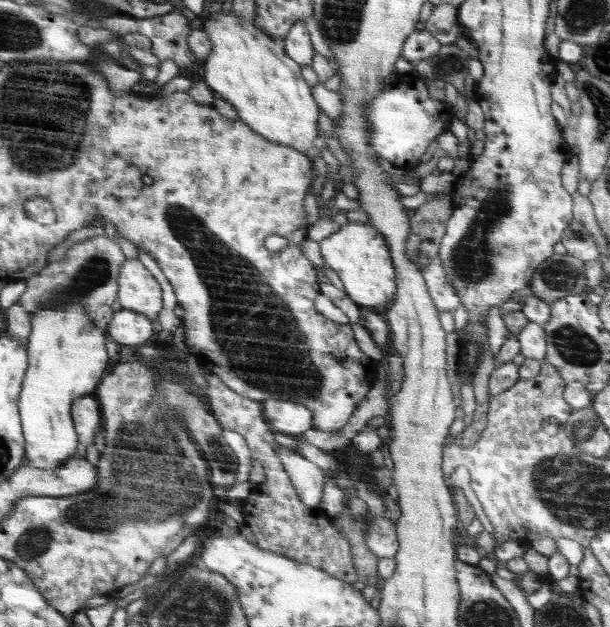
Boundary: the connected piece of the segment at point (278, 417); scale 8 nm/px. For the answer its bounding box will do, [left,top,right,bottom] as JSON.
[265,401,314,437]

